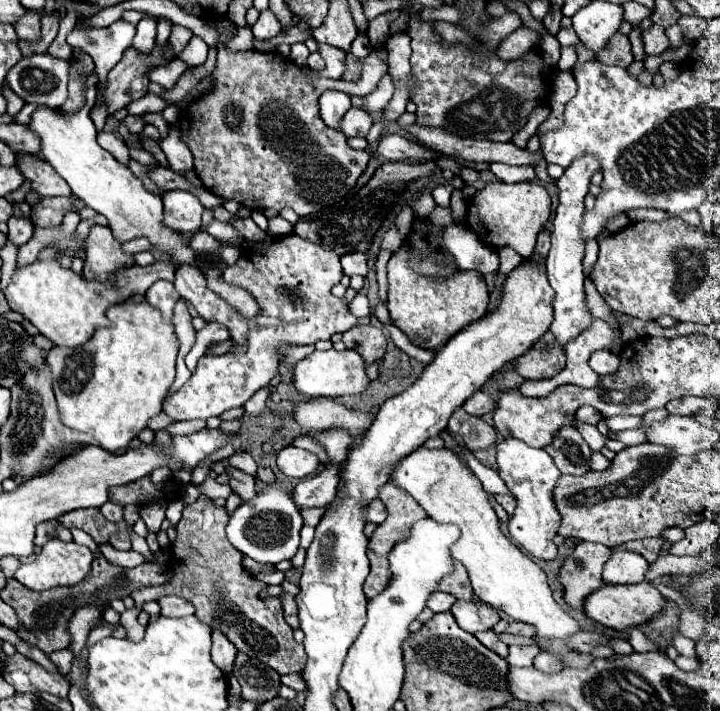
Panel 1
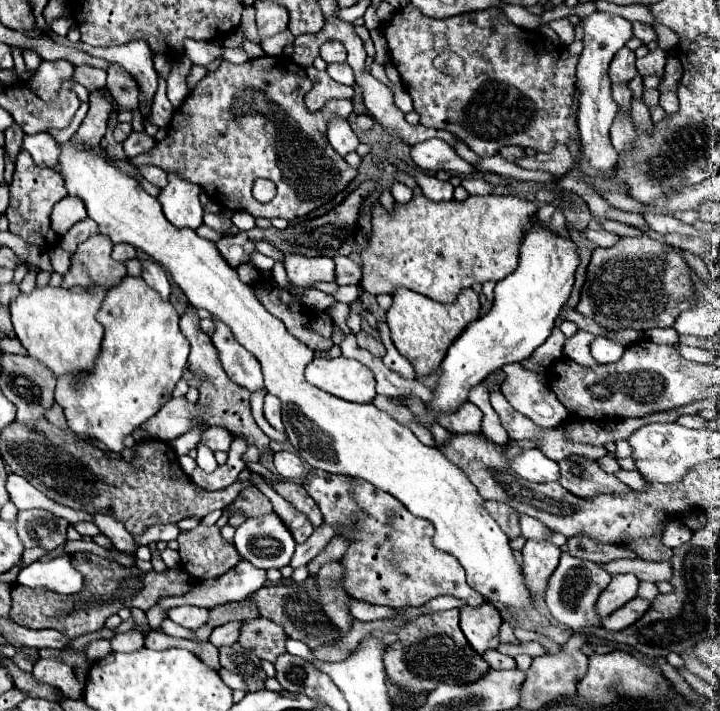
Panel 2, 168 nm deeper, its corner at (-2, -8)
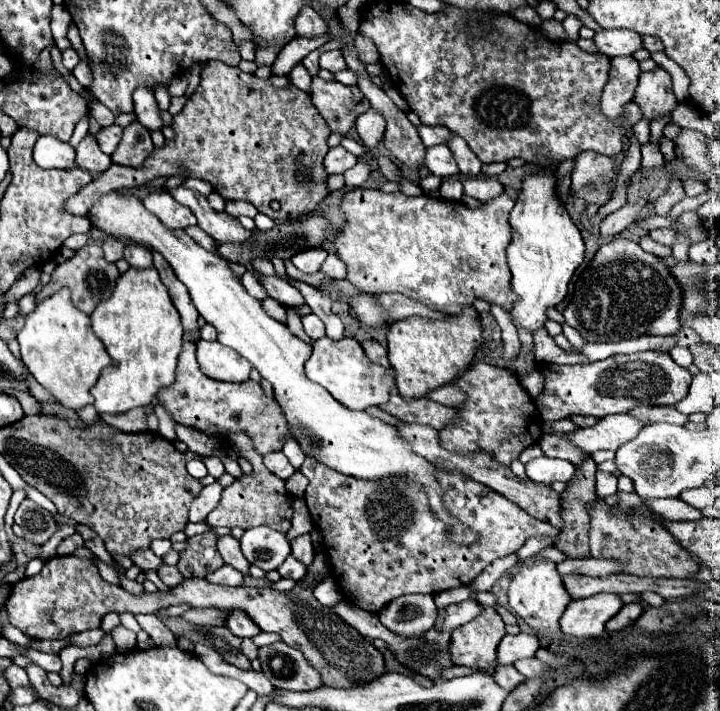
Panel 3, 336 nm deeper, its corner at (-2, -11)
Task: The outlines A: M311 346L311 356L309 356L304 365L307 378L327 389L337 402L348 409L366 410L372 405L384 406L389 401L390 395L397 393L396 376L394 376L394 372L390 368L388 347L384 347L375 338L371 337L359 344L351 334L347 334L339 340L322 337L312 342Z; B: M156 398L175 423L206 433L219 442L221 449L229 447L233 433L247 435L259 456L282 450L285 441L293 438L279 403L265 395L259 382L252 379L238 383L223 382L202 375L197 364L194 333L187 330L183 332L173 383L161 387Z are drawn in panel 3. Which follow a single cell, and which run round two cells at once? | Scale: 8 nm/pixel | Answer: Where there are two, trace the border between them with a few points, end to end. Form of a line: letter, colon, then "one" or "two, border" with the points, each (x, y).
A: two, border (360, 344), (364, 352), (373, 361), (389, 368)
B: one

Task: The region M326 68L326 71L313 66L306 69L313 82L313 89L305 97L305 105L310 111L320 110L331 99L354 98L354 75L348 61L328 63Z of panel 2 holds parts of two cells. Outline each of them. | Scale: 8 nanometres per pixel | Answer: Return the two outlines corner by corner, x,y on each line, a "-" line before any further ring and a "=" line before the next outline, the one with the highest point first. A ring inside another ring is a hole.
347,60
341,63
328,63
326,68
330,79
335,80
338,84
351,87
354,85
353,71
349,67
=
310,66
306,74
313,82
313,89
305,97
305,105
310,111
320,110
328,100
354,98
353,87
338,84
330,79
327,71

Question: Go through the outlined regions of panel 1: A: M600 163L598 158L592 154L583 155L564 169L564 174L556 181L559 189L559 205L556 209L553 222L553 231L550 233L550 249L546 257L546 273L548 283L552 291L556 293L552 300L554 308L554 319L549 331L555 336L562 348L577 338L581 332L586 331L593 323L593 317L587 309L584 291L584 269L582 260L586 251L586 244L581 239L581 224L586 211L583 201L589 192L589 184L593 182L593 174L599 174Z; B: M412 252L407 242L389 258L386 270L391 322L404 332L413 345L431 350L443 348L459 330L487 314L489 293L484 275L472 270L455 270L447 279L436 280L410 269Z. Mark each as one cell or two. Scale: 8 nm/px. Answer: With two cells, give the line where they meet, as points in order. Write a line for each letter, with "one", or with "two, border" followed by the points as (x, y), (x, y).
A: one
B: one

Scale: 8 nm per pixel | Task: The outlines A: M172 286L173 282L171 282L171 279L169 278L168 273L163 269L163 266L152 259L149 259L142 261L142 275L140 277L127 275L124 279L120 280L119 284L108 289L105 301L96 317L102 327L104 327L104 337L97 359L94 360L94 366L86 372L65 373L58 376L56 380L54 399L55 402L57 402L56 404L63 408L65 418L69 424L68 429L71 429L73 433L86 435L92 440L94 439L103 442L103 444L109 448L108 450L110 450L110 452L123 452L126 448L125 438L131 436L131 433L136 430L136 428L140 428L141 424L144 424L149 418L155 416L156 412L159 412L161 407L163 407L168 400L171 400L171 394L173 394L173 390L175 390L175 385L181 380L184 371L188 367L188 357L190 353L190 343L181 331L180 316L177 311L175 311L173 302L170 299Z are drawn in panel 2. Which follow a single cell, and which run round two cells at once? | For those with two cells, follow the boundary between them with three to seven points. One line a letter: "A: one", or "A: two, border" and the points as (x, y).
A: two, border (140, 276), (162, 299), (170, 300)

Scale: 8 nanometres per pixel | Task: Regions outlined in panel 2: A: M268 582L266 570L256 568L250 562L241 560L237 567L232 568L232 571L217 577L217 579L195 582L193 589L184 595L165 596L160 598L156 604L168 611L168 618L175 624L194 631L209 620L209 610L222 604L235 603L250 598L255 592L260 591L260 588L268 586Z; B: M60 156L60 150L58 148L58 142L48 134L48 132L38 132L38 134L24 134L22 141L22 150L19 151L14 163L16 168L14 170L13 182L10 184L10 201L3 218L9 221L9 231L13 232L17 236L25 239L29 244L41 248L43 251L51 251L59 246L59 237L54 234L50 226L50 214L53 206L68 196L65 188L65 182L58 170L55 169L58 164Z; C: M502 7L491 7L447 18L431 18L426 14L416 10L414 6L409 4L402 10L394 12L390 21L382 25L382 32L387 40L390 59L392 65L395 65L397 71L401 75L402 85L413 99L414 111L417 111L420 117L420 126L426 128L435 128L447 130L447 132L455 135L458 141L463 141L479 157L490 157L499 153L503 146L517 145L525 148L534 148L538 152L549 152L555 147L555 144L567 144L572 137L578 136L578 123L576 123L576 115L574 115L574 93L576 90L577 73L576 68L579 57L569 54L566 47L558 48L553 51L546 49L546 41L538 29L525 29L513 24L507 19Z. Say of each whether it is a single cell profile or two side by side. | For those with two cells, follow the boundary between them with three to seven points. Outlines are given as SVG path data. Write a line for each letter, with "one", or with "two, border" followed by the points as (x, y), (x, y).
A: two, border (209, 609), (194, 605), (180, 605), (172, 607), (168, 611)
B: two, border (22, 149), (39, 166), (54, 168)
C: one

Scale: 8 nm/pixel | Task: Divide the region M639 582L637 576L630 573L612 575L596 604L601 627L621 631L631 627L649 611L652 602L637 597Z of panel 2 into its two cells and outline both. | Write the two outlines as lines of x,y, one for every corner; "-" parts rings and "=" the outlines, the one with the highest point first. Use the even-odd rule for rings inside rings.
630,573
612,575
609,585
604,592
601,592
597,600
596,609
600,619
636,598
639,582
637,576
=
633,598
630,602
626,602
623,606
620,606
612,612
612,614
604,616
600,619
600,626
610,631
621,631
631,627
639,619
645,615
645,612
649,611
651,607
649,600
643,598

